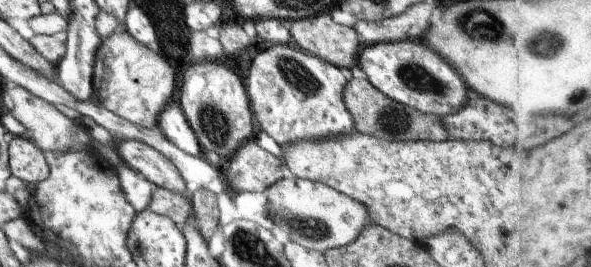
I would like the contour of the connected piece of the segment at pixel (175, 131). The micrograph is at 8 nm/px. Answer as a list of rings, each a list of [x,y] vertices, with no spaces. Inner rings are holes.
[[[175,99],[165,105],[159,115],[159,129],[163,136],[187,154],[195,157],[203,155],[195,133],[191,130],[180,103]]]

